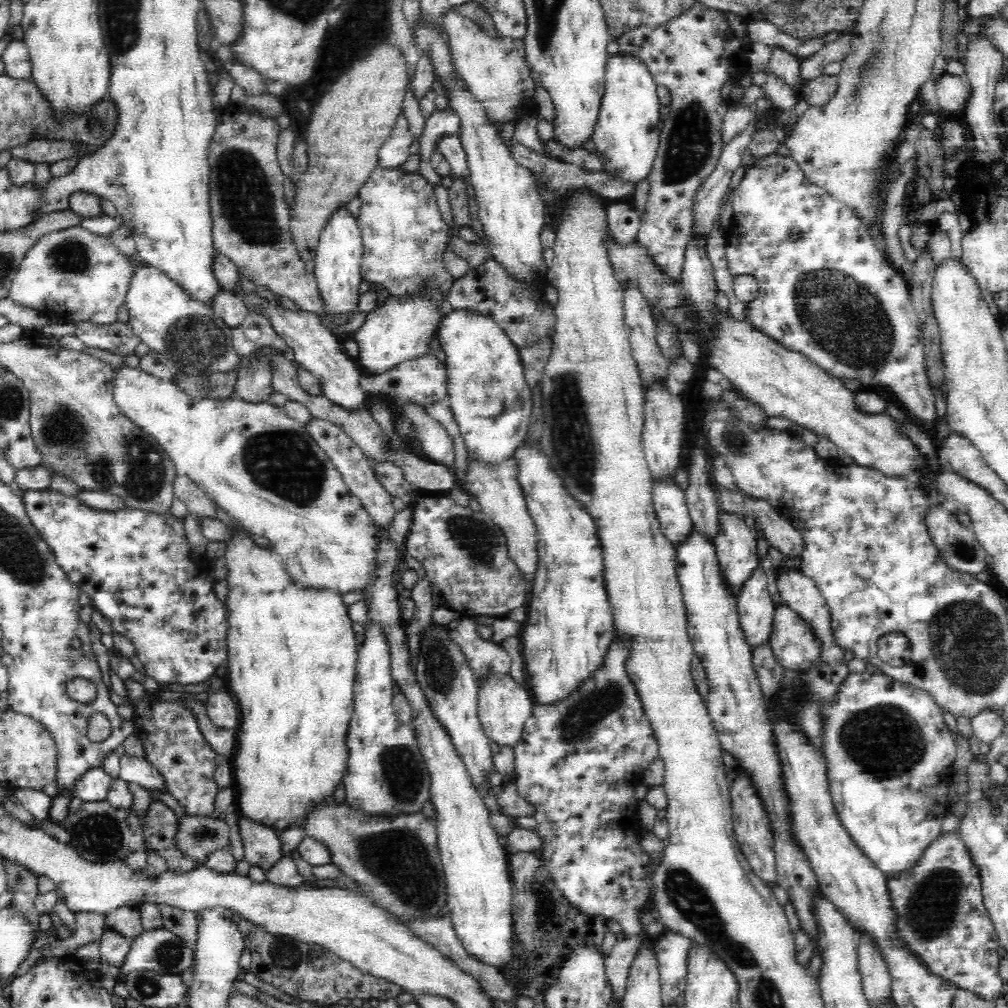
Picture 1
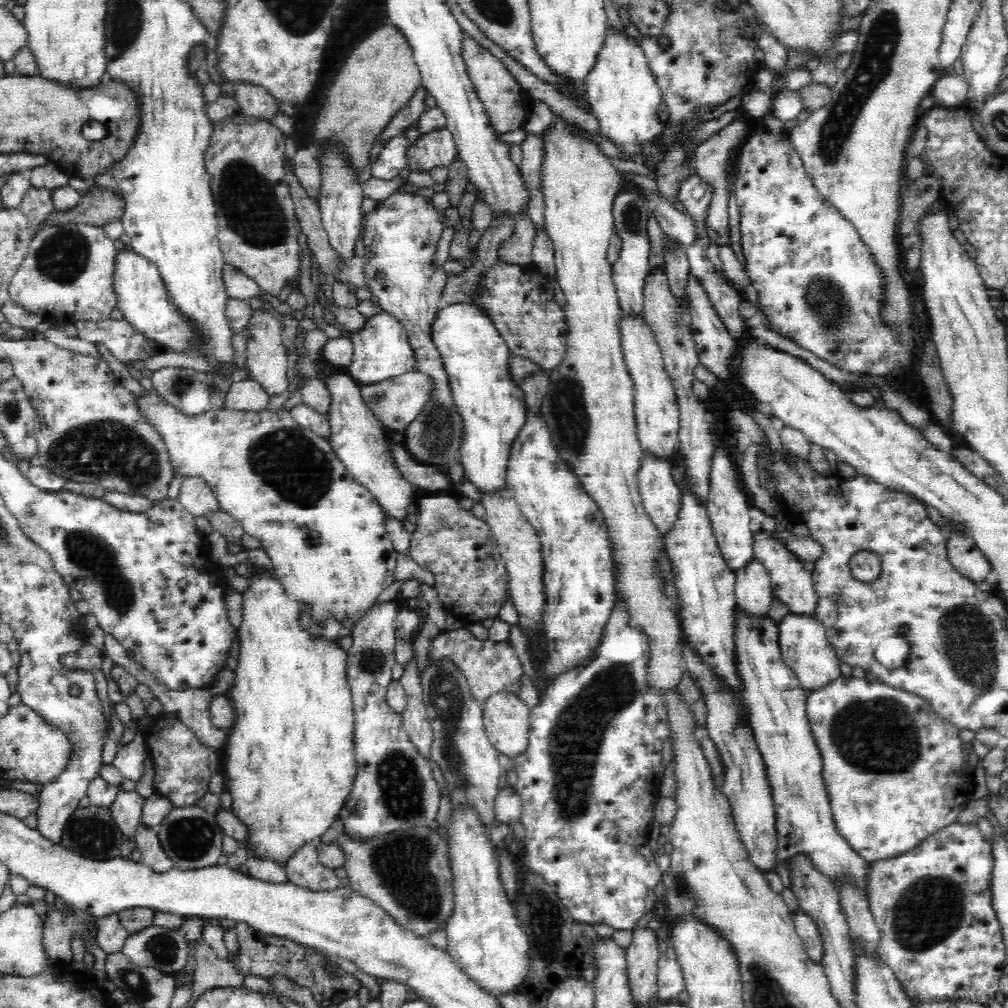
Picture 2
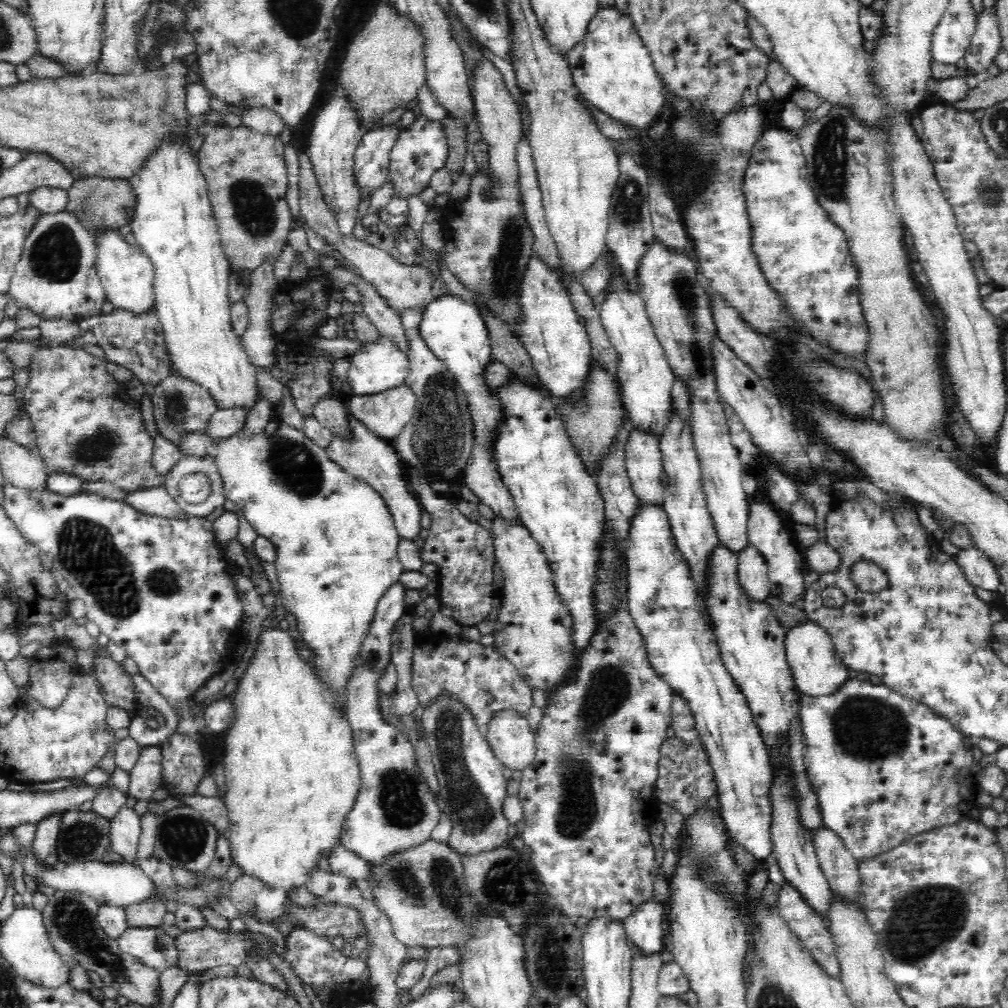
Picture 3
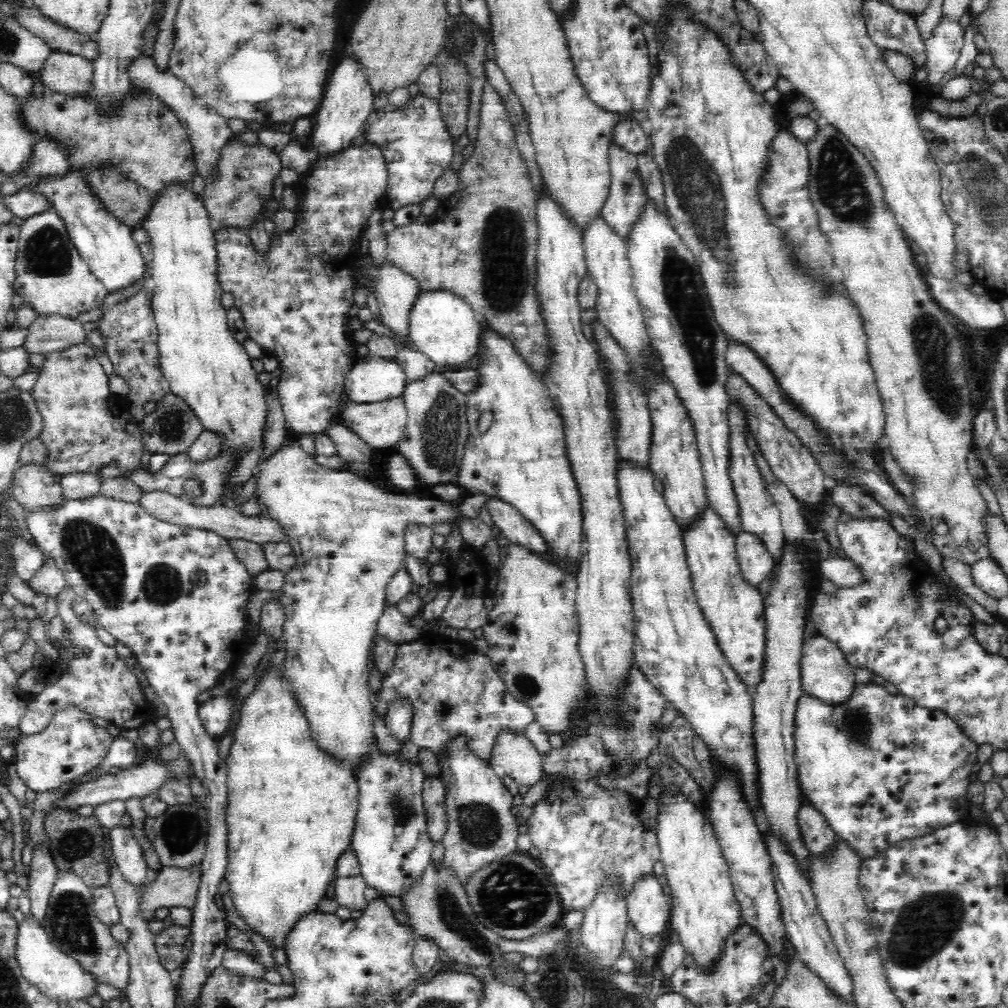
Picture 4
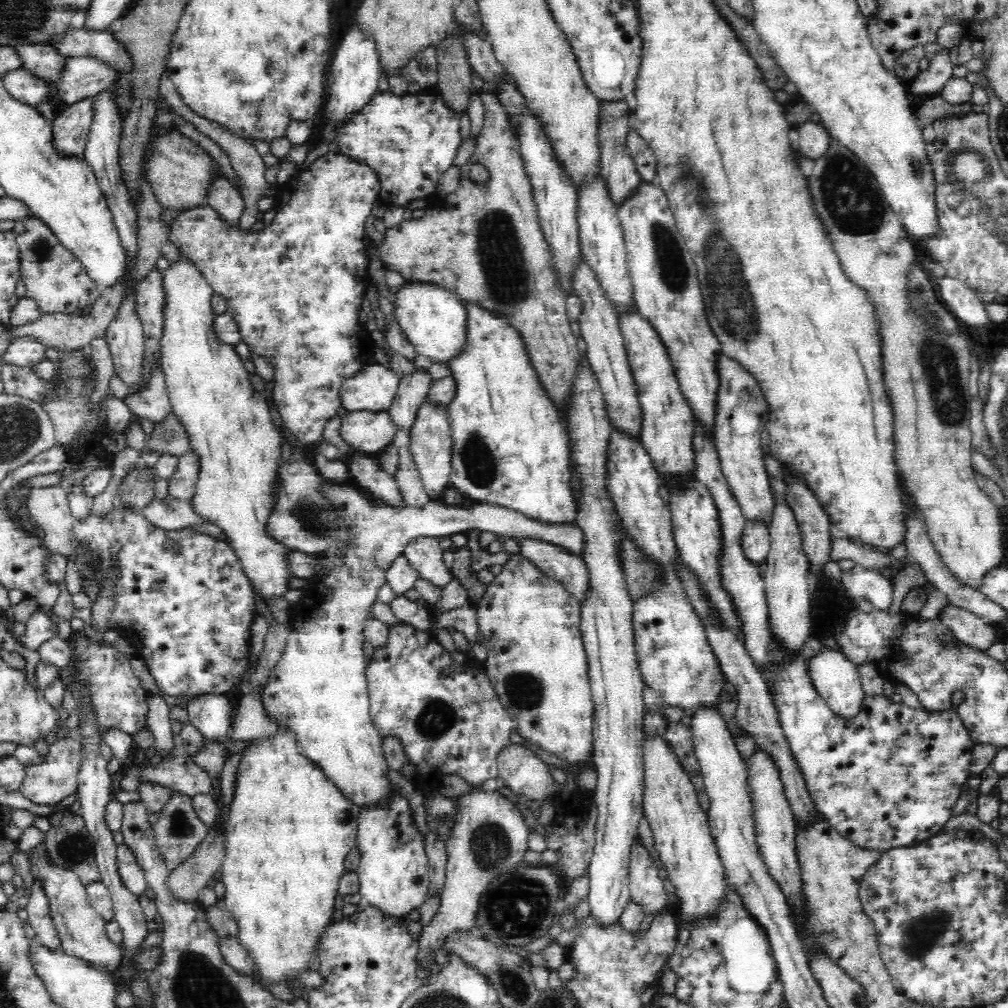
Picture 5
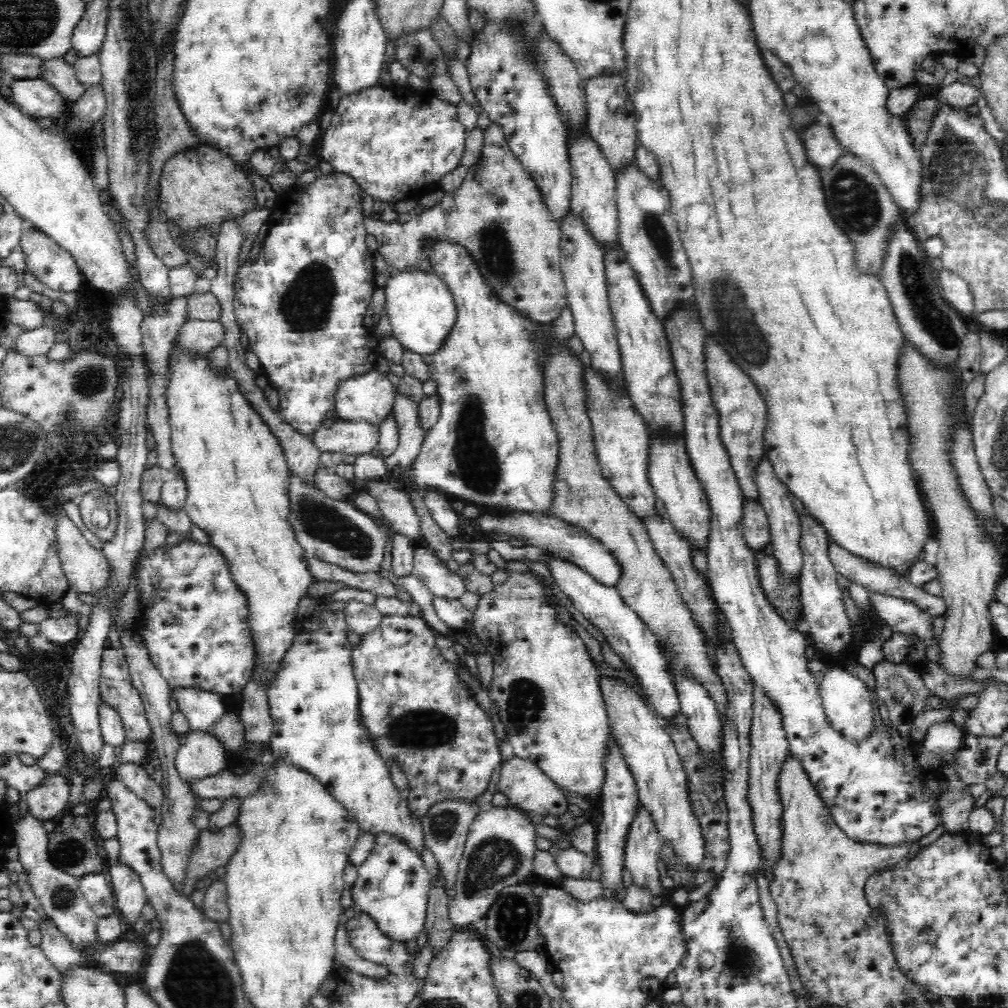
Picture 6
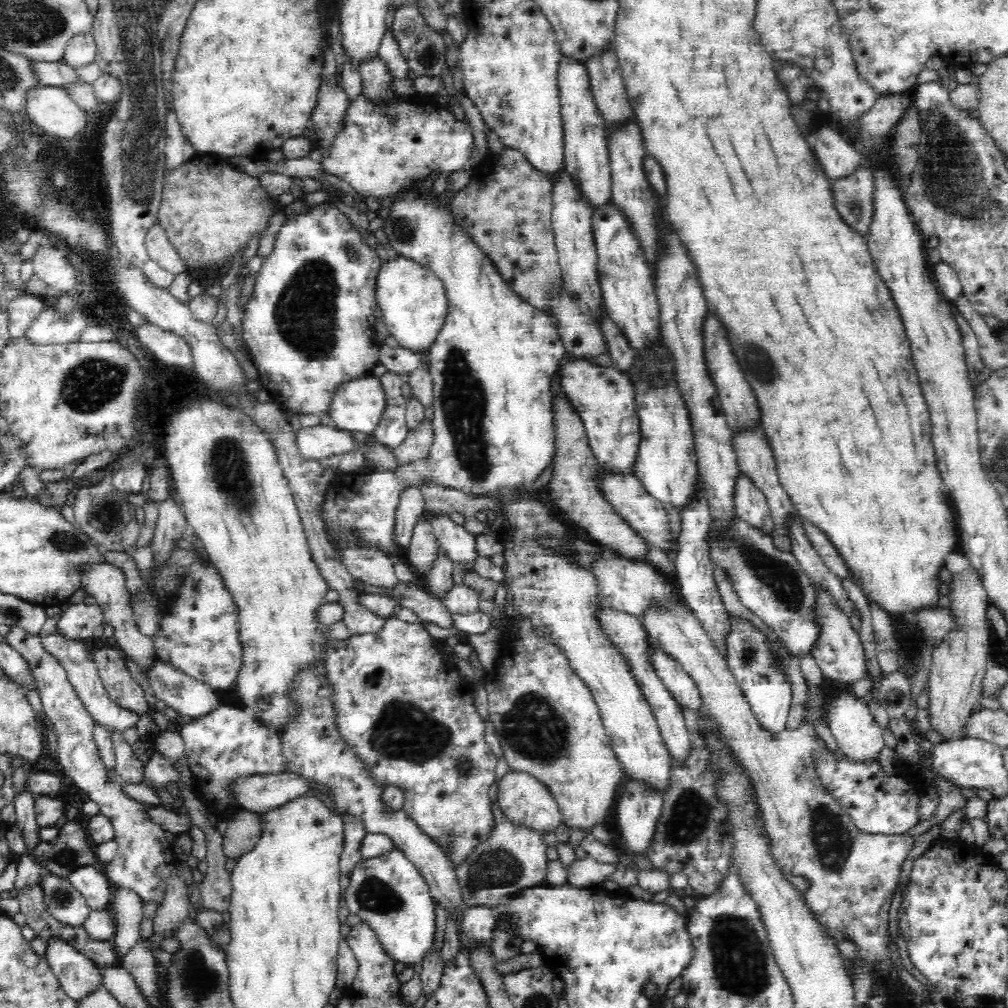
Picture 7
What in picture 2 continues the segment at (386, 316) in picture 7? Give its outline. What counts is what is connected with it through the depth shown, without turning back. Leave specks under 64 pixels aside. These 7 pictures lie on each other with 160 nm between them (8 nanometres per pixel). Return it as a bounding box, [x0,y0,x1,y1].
[432,302,529,492]

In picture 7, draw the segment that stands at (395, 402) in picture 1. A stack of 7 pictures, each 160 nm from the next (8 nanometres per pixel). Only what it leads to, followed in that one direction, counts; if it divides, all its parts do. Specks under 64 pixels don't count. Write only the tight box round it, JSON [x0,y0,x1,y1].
[295,424,355,462]

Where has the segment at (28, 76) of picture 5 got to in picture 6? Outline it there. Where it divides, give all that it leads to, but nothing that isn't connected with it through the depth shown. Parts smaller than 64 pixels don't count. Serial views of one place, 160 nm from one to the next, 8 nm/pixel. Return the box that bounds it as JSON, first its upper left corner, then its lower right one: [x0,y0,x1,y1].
[9,79,70,121]

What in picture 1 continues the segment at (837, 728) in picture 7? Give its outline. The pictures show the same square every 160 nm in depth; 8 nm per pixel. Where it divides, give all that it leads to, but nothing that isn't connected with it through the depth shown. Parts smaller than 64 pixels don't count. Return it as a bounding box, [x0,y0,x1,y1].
[769,606,819,669]

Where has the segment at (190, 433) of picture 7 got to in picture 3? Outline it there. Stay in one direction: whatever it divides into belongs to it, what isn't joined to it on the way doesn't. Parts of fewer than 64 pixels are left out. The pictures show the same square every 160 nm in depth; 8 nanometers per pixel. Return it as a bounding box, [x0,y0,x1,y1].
[127,124,258,410]

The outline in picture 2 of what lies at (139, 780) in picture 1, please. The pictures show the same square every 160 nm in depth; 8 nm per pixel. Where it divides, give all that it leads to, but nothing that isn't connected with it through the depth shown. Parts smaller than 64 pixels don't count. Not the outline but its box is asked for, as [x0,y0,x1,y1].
[112,730,148,782]

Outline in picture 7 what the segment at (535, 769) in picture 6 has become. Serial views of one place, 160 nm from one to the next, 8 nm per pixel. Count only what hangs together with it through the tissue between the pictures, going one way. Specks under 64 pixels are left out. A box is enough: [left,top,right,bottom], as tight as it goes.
[497,771,562,836]

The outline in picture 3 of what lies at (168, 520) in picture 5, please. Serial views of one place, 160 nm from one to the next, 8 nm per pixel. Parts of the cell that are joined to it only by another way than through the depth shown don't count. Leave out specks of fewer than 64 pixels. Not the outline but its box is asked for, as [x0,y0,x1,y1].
[120,486,188,518]

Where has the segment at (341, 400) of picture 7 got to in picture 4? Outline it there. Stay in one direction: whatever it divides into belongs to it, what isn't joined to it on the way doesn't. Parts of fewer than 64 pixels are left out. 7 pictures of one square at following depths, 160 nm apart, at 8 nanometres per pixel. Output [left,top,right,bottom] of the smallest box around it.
[344,357,406,403]

